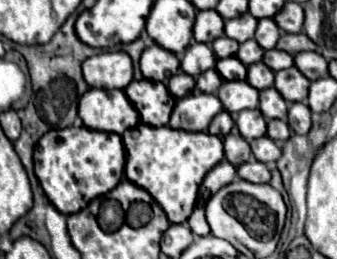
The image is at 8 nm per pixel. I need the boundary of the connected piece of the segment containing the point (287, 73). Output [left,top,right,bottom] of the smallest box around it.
[274,66,310,102]

